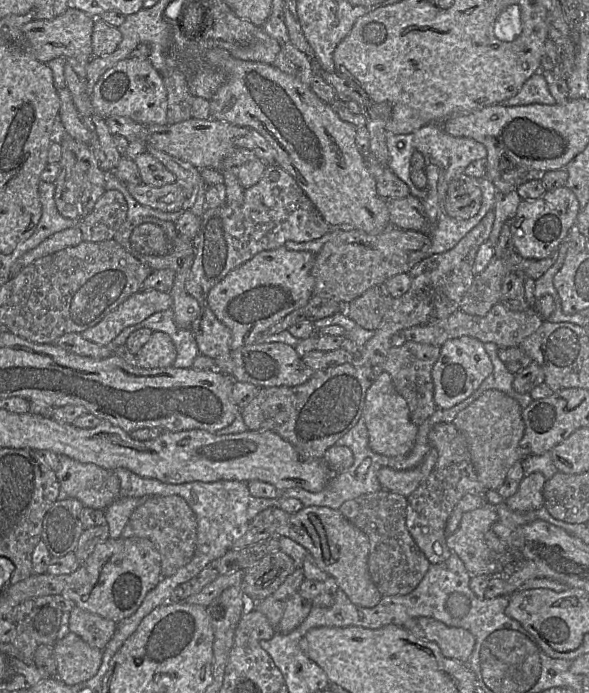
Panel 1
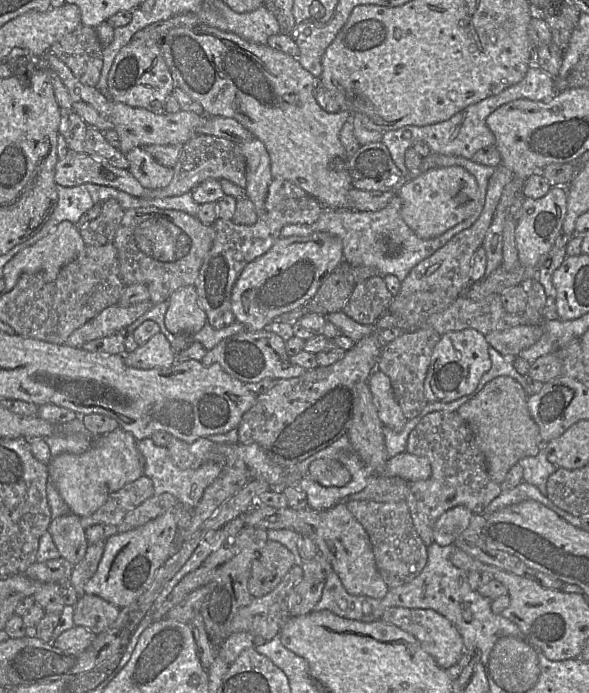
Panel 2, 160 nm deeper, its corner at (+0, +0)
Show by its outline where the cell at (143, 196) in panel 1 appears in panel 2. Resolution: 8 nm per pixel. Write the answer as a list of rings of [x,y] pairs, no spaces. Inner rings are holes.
[[[69,150],[55,166],[56,185],[75,187],[87,183],[110,186],[136,198],[144,198],[148,189],[141,186],[128,169],[120,169],[87,153]]]

